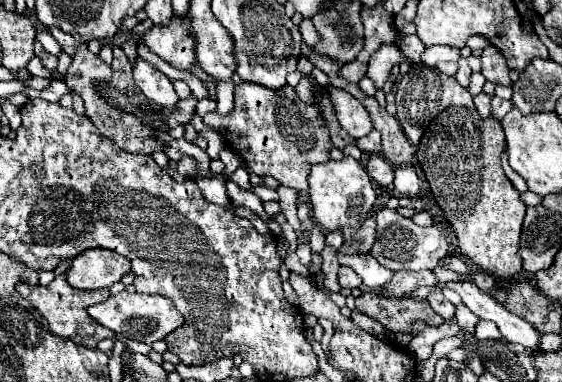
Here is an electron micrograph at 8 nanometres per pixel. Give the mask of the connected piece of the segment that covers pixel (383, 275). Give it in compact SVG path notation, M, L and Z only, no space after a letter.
M337 250L337 258L341 266L353 268L361 278L365 286L383 286L391 280L391 272L383 268L375 258L363 258L363 256L349 256Z

